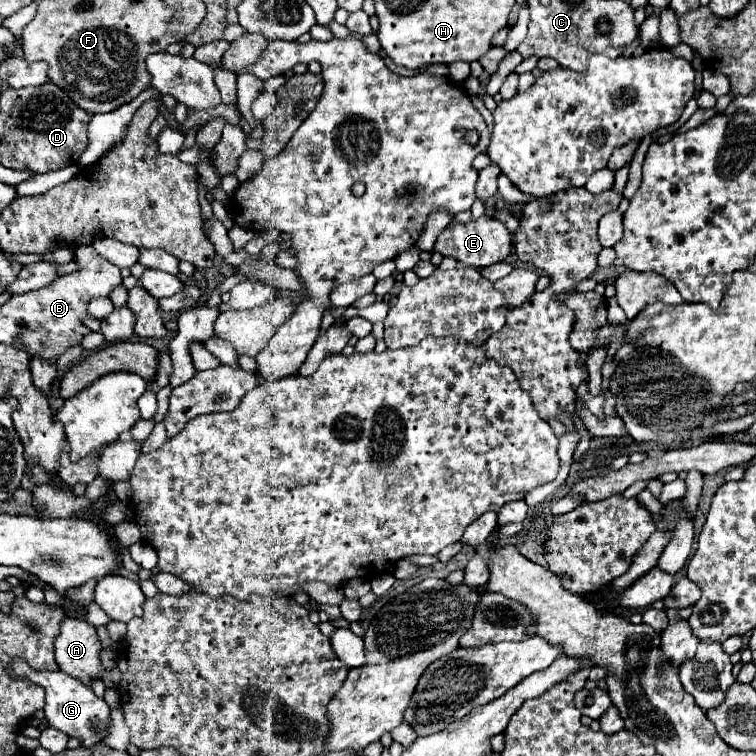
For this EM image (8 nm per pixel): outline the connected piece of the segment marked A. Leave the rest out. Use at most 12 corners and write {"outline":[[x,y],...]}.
{"outline":[[65,617],[55,639],[61,671],[89,685],[117,687],[119,669],[103,669],[101,641],[83,617]]}

